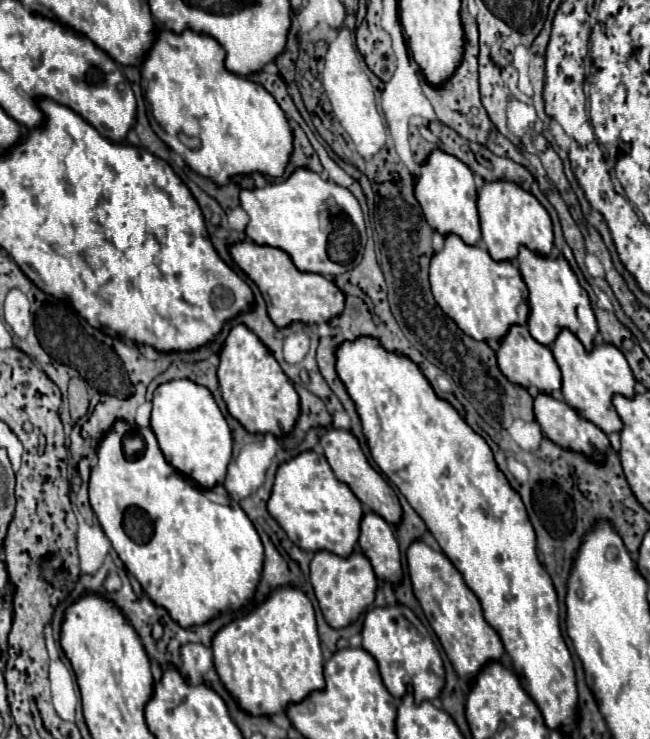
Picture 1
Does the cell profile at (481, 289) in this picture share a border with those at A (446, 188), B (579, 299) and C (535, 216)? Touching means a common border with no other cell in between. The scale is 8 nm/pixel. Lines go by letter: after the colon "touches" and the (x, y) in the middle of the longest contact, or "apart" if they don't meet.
A: touches (462, 238)
B: touches (527, 289)
C: touches (492, 257)

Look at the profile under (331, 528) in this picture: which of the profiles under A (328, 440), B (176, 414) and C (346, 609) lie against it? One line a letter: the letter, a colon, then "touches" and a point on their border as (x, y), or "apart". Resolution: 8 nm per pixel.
A: touches (342, 481)
B: apart
C: touches (334, 553)

